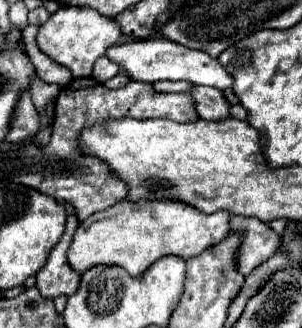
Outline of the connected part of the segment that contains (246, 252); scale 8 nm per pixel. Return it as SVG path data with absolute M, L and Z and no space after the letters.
M231 216L231 232L241 232L243 236L235 256L237 260L235 266L243 276L249 276L259 264L271 258L281 246L281 236L273 232L267 224L259 222L257 218Z

